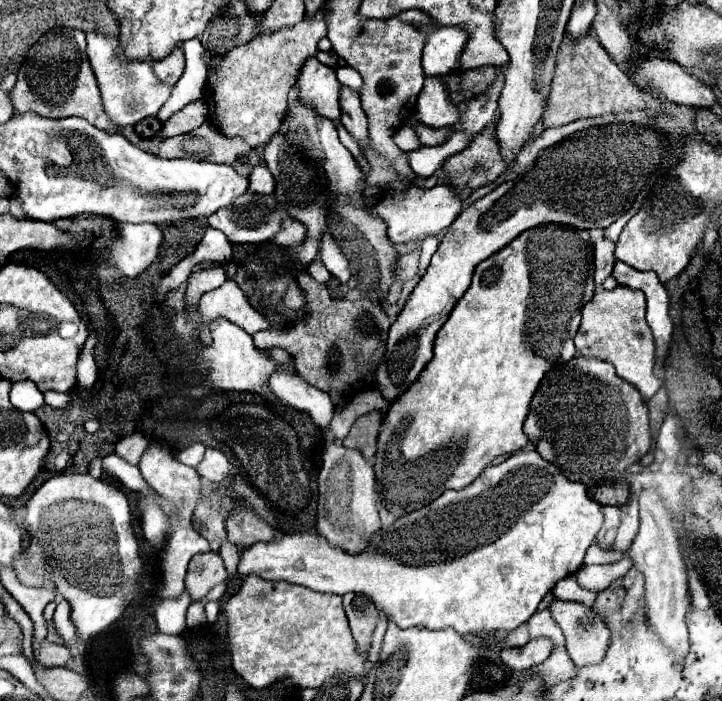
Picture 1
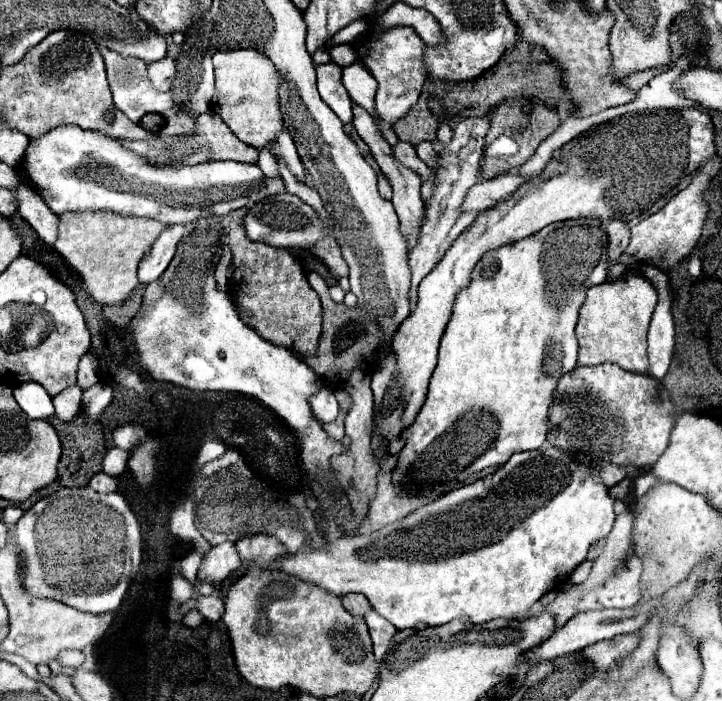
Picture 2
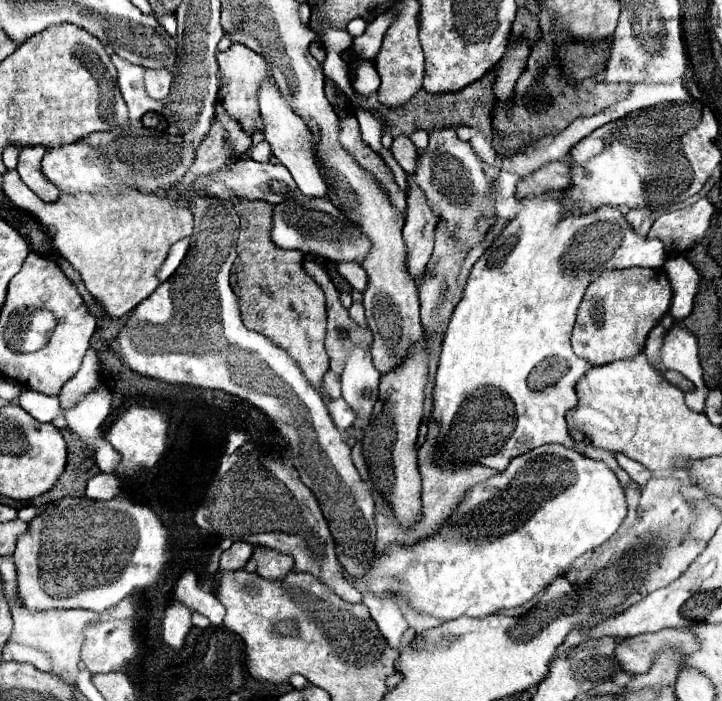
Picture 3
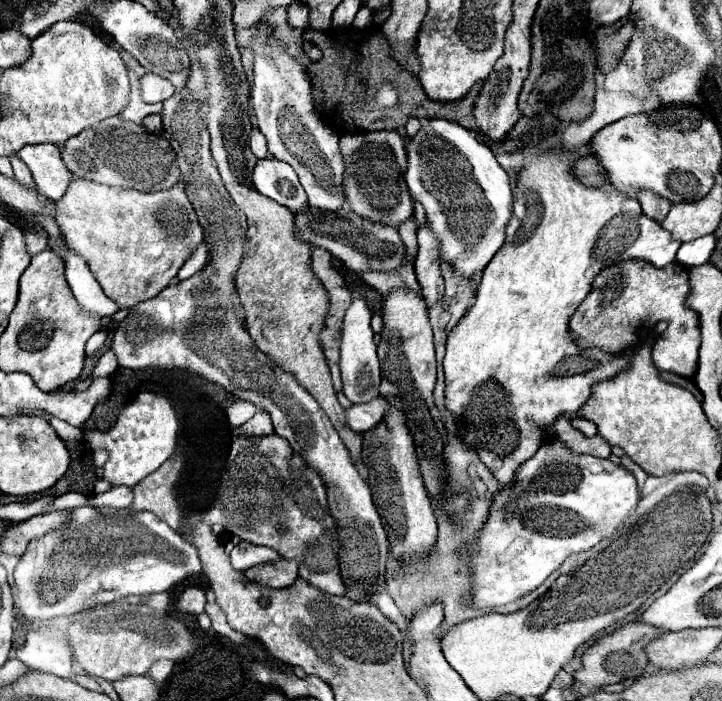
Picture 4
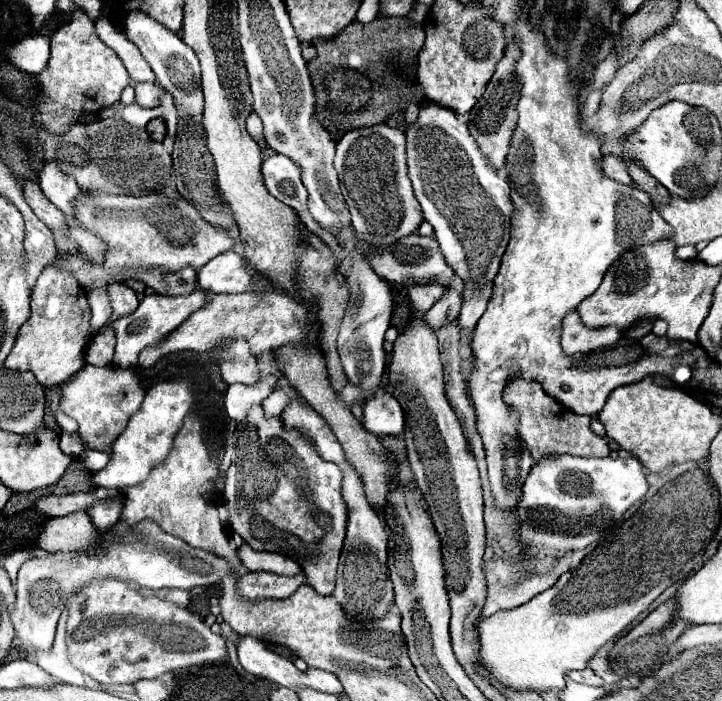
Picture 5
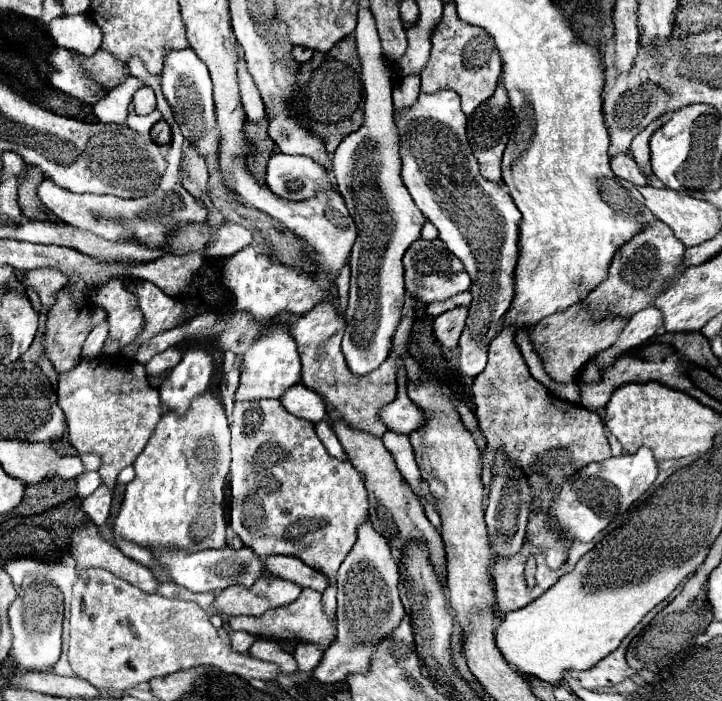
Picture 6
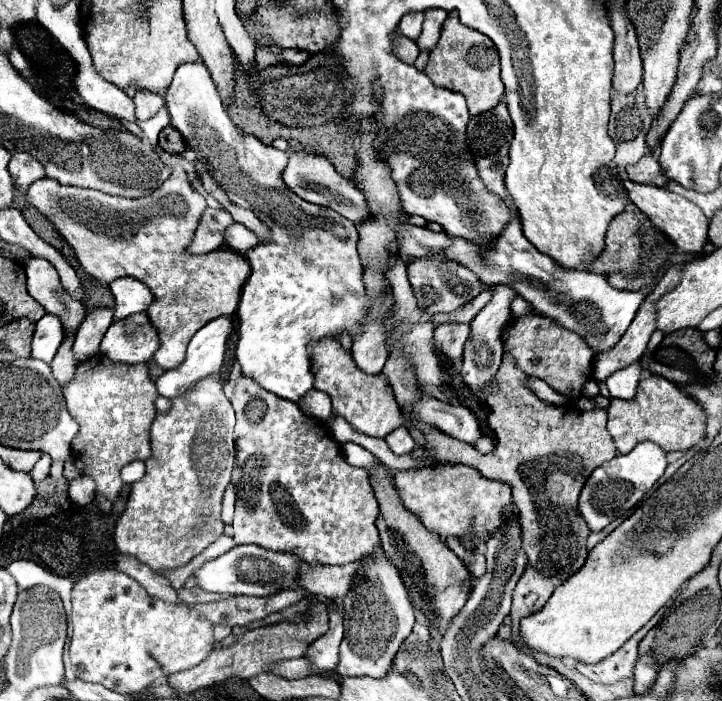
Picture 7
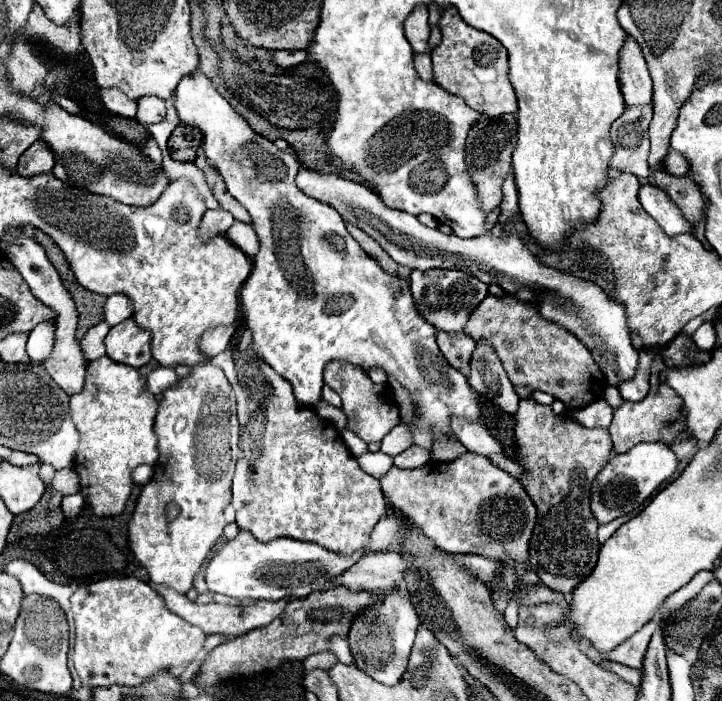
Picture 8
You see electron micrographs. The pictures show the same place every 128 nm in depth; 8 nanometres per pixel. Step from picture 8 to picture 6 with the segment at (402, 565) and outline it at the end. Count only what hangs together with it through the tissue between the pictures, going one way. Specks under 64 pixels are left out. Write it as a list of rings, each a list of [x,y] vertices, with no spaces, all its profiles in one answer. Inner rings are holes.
[[[268,556],[266,568],[274,576],[290,580],[300,588],[312,588],[316,592],[324,592],[330,586],[330,580],[322,572],[306,566],[300,558],[294,556]]]

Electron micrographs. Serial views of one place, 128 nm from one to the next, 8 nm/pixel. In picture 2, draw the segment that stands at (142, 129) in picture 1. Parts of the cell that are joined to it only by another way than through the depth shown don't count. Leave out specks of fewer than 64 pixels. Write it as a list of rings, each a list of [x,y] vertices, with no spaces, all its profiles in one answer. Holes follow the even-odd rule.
[[[146,114],[142,120],[140,120],[140,126],[148,132],[160,132],[164,128],[164,118],[160,114]]]

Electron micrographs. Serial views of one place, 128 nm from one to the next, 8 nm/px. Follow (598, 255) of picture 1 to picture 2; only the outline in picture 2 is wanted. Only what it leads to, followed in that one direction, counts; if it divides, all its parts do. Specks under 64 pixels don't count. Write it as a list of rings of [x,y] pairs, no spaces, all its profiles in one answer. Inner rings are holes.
[[[612,220],[606,232],[610,236],[610,260],[616,260],[630,244],[630,226],[624,220]]]

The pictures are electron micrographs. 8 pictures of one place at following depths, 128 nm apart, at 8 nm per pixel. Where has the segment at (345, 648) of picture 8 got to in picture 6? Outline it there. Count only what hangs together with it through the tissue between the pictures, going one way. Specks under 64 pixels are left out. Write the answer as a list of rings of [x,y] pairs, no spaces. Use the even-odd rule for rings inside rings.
[[[336,584],[328,586],[328,590],[322,594],[322,604],[324,604],[324,612],[330,616],[330,620],[336,622]],[[300,642],[300,646],[296,646],[294,658],[298,662],[298,672],[312,676],[312,672],[320,664],[320,660],[324,658],[324,648],[316,646],[312,642]]]

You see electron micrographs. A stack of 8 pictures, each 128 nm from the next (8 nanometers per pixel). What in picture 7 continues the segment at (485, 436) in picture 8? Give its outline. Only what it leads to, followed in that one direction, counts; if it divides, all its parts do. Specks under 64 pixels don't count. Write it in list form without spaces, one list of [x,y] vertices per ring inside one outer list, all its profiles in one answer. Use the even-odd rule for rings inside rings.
[[[422,398],[414,406],[414,418],[434,424],[444,434],[462,440],[466,444],[476,444],[482,436],[480,426],[476,422],[476,416],[460,404],[448,404],[436,398]]]

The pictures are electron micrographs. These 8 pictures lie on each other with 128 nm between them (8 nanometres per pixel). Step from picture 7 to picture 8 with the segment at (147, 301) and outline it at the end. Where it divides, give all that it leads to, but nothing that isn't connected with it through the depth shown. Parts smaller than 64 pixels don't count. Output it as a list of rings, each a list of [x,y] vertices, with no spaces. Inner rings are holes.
[[[112,294],[104,302],[104,320],[108,326],[116,326],[132,316],[132,304],[122,294]]]

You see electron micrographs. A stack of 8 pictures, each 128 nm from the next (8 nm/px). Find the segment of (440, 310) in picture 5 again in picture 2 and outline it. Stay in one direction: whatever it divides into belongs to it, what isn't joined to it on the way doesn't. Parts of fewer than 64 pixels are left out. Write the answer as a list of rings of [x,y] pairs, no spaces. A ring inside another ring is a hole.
[[[354,104],[354,122],[352,122],[352,124],[354,124],[354,128],[358,130],[360,138],[370,146],[372,156],[374,156],[374,160],[378,162],[380,170],[382,170],[382,172],[386,174],[386,178],[390,180],[390,184],[392,184],[392,188],[394,188],[392,204],[394,204],[396,214],[398,214],[398,218],[400,218],[400,232],[402,232],[404,238],[408,240],[408,246],[414,248],[414,246],[418,244],[422,224],[426,222],[426,220],[424,220],[424,216],[426,216],[426,212],[424,212],[424,210],[426,210],[426,204],[424,204],[424,200],[422,200],[422,196],[420,196],[422,178],[420,178],[416,172],[412,172],[410,168],[402,166],[398,160],[394,160],[392,148],[390,148],[390,144],[382,138],[382,134],[378,134],[378,126],[376,126],[374,118],[372,118],[364,108],[360,108],[358,104]]]

